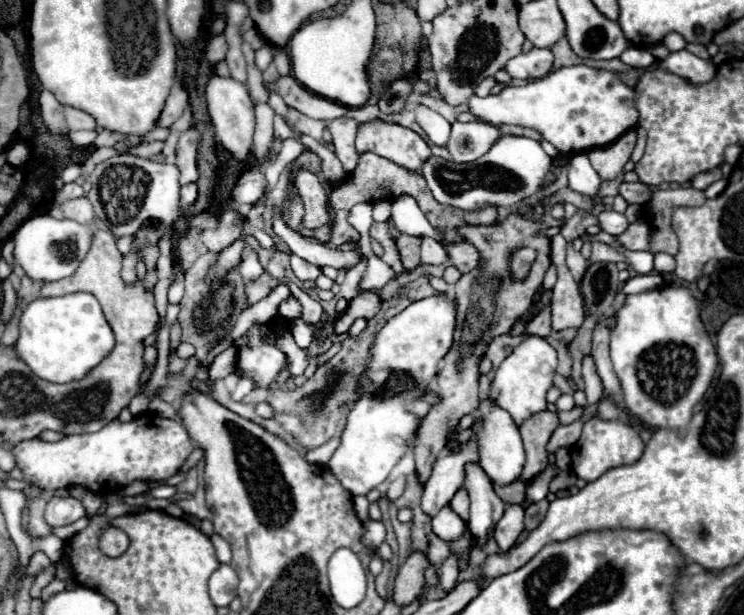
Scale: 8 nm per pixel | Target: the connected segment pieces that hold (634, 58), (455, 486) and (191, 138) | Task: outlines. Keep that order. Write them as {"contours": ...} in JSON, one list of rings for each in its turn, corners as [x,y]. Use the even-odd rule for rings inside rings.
{"contours":[[[[633,46],[627,48],[619,58],[631,68],[649,68],[655,62],[653,54],[649,54],[647,50],[641,50],[641,48],[633,48]]],[[[475,434],[457,450],[439,456],[433,464],[433,474],[427,480],[421,498],[421,508],[425,514],[435,516],[443,506],[451,502],[457,490],[465,488],[467,464],[479,464],[479,444]]],[[[195,124],[179,136],[175,166],[181,172],[181,176],[179,176],[179,184],[181,186],[197,182],[197,148],[199,148],[199,138],[201,138],[201,132],[197,130]]]]}

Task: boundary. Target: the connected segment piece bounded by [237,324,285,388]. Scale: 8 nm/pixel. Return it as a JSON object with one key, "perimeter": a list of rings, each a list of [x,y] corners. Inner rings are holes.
{"perimeter":[[[257,324],[247,332],[249,346],[237,352],[237,366],[245,370],[245,376],[255,378],[257,386],[271,388],[275,386],[277,372],[285,362],[285,354],[277,346],[261,342],[259,328],[261,326]]]}

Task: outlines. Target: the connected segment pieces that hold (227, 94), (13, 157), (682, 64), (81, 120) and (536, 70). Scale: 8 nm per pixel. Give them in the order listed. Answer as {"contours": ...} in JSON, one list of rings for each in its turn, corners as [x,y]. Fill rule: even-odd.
{"contours":[[[[213,76],[207,82],[205,98],[207,98],[207,108],[211,114],[211,124],[215,126],[217,140],[239,162],[245,162],[253,150],[253,134],[255,134],[255,110],[253,110],[253,102],[251,102],[251,96],[249,96],[245,84],[241,84],[233,78]]],[[[17,142],[13,148],[7,150],[7,160],[13,166],[19,166],[25,158],[29,158],[29,146],[23,144],[23,142]]],[[[679,50],[679,52],[671,52],[669,58],[661,60],[659,64],[661,68],[667,68],[669,72],[675,72],[677,76],[691,80],[691,84],[705,84],[711,82],[717,74],[717,68],[711,60],[703,60],[697,58],[695,54],[687,52],[687,50]]],[[[65,106],[65,116],[67,116],[69,128],[75,128],[75,130],[95,130],[97,128],[97,122],[93,120],[93,116],[89,116],[83,110]]],[[[533,48],[531,52],[523,52],[515,58],[511,58],[505,66],[511,78],[523,78],[523,80],[535,80],[547,76],[553,66],[553,54],[547,48]]]]}

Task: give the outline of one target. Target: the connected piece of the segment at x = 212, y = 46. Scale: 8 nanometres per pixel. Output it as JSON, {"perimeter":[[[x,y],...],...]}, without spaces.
{"perimeter":[[[217,34],[217,36],[213,36],[213,38],[211,38],[211,42],[207,44],[205,54],[207,54],[209,62],[213,62],[213,64],[215,64],[215,62],[225,60],[227,48],[229,48],[229,44],[227,44],[227,40],[225,40],[225,34]]]}

